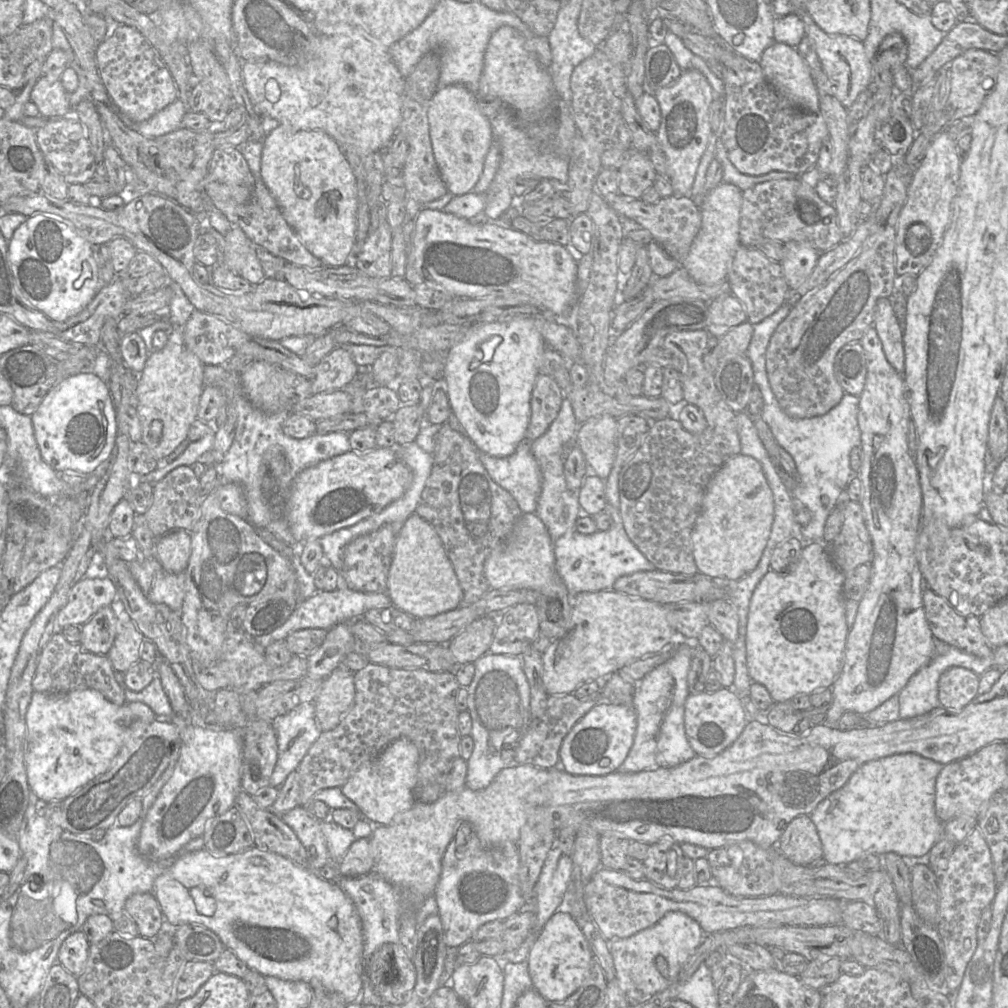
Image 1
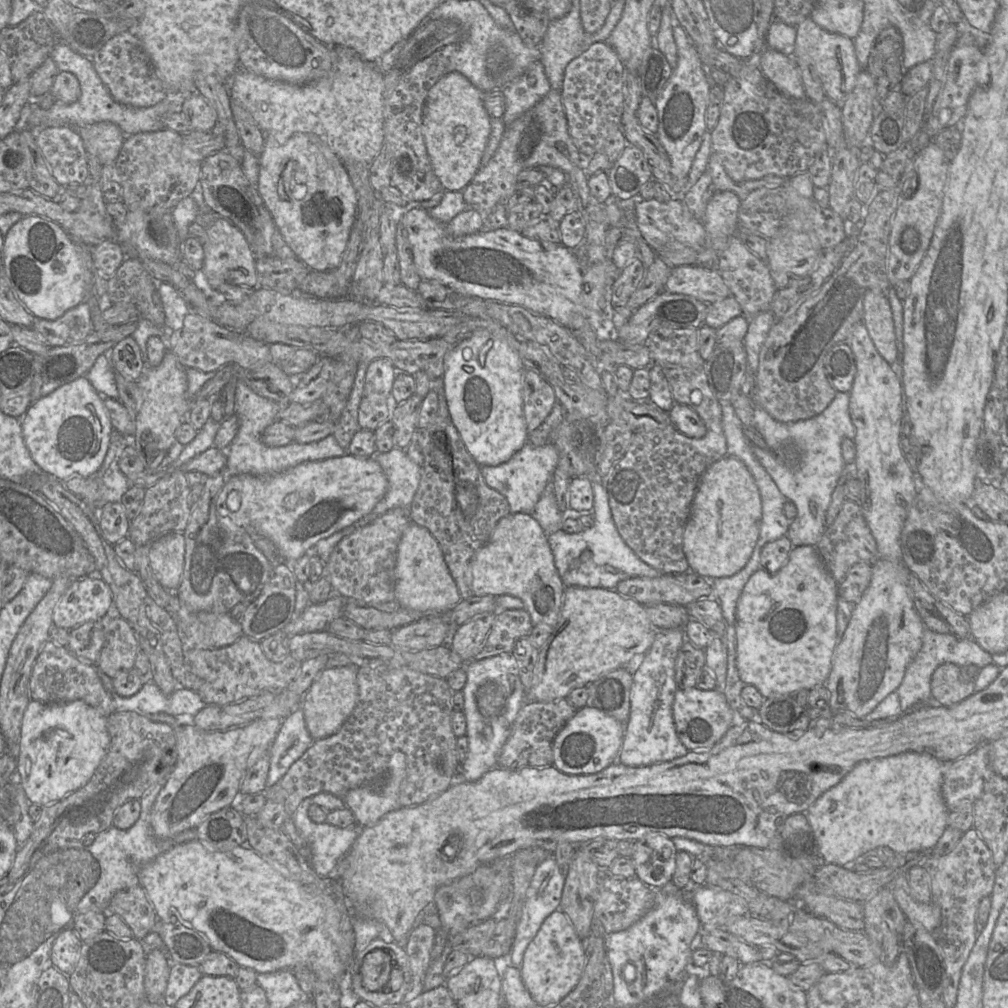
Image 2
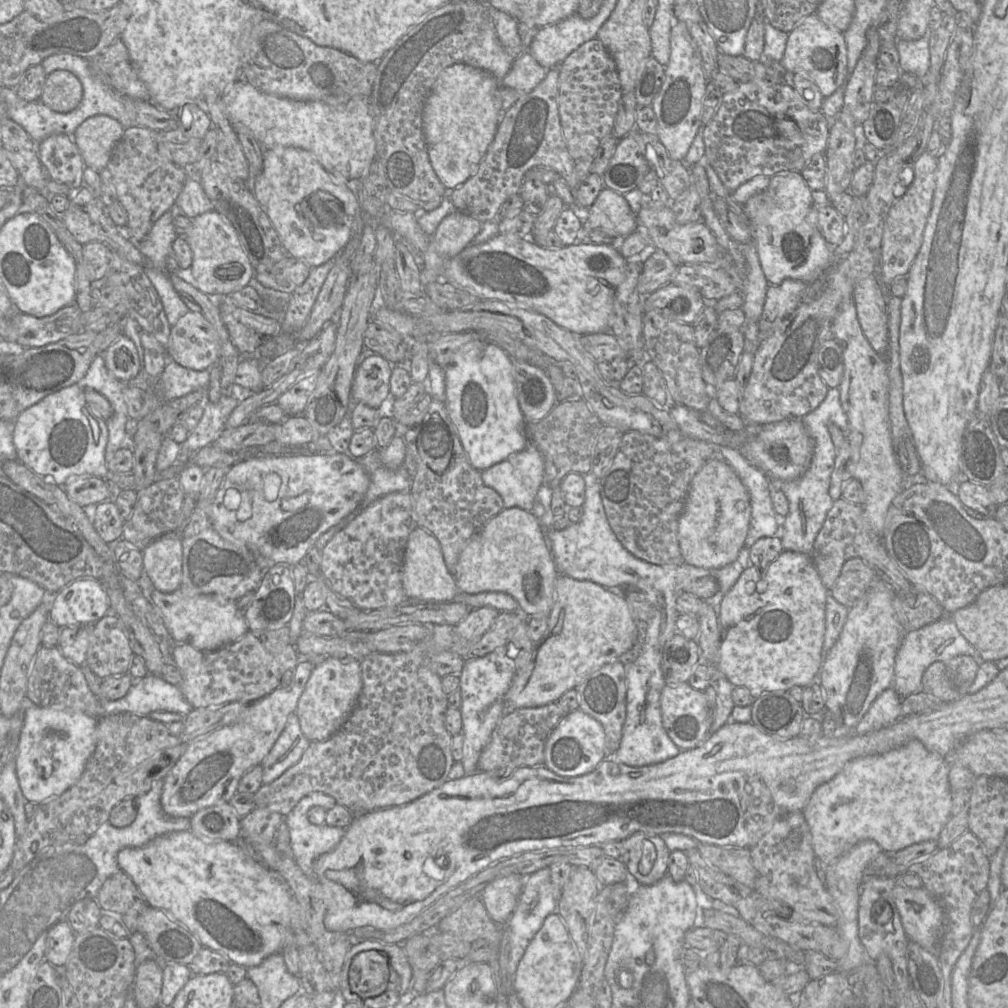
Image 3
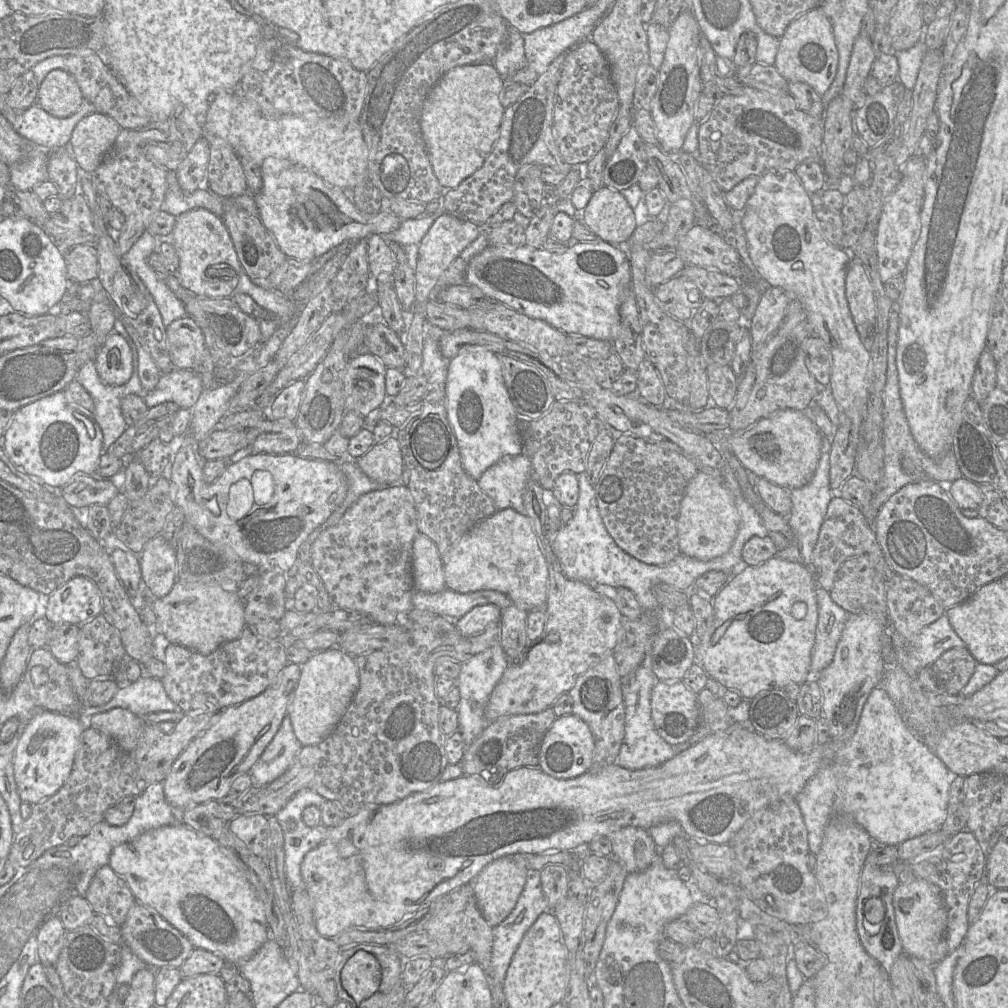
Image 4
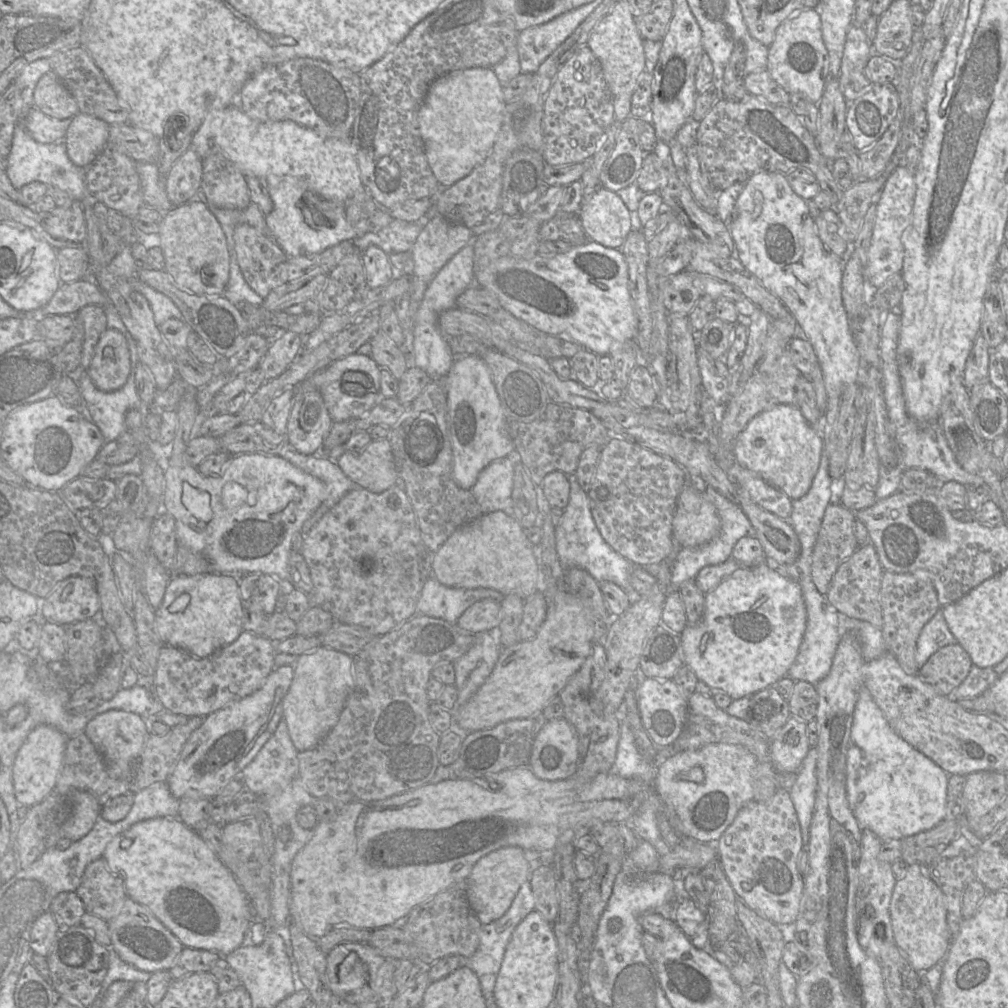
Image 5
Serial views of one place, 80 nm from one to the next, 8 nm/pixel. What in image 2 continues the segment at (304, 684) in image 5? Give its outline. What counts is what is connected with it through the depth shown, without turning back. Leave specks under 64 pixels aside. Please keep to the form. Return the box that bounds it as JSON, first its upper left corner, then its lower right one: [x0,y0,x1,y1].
[301,665,358,740]

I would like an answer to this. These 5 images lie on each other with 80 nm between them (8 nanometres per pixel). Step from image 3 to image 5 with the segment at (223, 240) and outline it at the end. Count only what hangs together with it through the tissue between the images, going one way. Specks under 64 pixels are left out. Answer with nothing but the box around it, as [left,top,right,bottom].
[158,197,230,296]

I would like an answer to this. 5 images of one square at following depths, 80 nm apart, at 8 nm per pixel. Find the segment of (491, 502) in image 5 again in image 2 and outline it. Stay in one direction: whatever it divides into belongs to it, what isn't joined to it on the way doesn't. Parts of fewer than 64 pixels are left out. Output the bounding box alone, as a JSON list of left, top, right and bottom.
[481,441,557,514]

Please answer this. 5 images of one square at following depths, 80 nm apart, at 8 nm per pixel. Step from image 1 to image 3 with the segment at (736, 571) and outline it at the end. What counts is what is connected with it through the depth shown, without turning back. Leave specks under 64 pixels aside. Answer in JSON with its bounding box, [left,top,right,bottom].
[678,457,751,569]

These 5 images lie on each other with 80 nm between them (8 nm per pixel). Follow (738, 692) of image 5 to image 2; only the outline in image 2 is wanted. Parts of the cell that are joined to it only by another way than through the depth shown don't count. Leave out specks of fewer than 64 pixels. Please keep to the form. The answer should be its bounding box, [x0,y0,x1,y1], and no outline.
[736,545,838,697]

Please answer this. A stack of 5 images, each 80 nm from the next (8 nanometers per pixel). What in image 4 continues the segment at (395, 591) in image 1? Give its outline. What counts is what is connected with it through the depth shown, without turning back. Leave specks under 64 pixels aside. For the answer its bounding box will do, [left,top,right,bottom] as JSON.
[412,532,447,593]

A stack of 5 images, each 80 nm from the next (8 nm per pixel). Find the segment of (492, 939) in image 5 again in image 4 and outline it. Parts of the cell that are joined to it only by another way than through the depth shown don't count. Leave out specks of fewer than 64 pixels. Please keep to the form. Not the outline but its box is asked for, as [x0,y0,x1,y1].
[488,870,549,984]

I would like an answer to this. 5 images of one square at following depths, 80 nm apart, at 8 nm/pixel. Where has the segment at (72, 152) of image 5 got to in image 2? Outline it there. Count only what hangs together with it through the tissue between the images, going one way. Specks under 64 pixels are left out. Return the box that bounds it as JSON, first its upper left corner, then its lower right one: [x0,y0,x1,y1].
[76,122,125,166]

